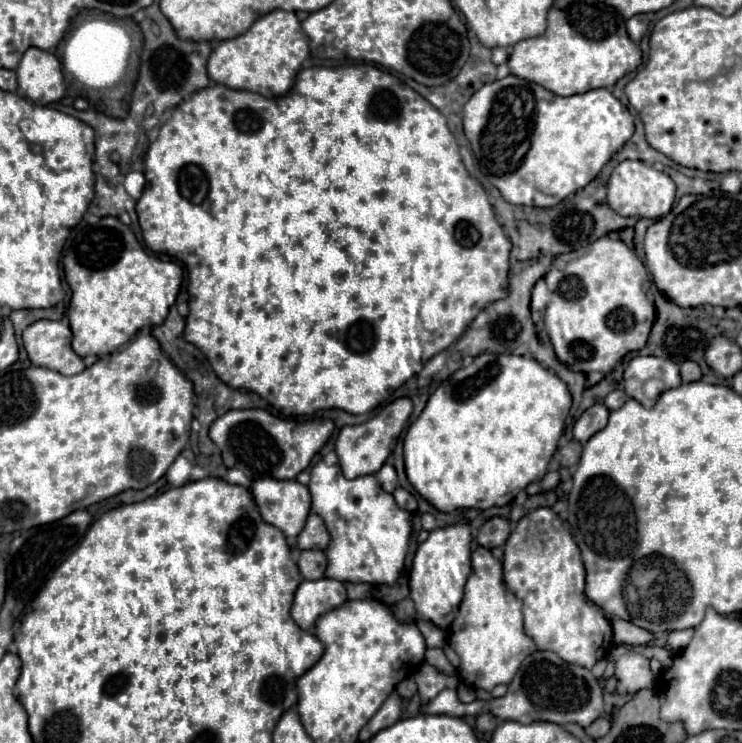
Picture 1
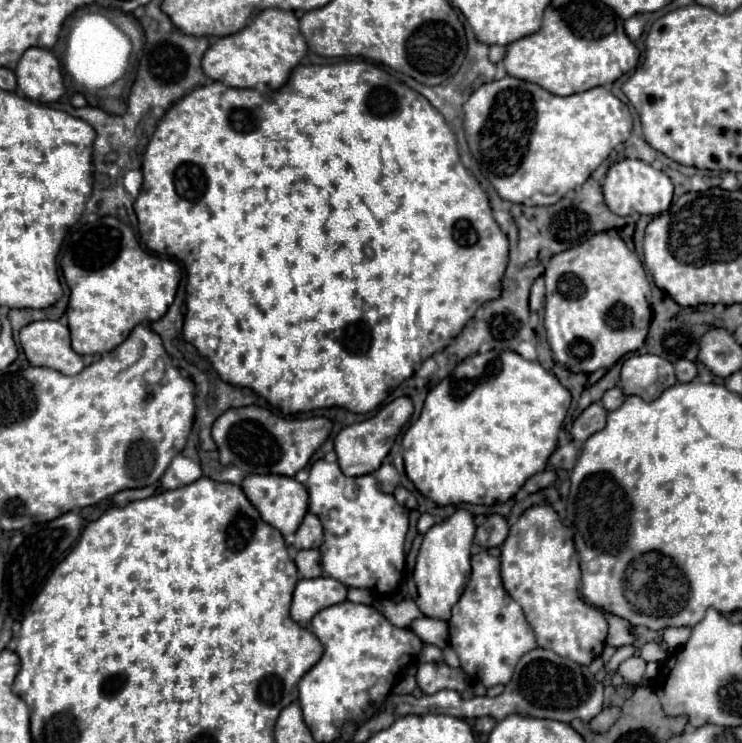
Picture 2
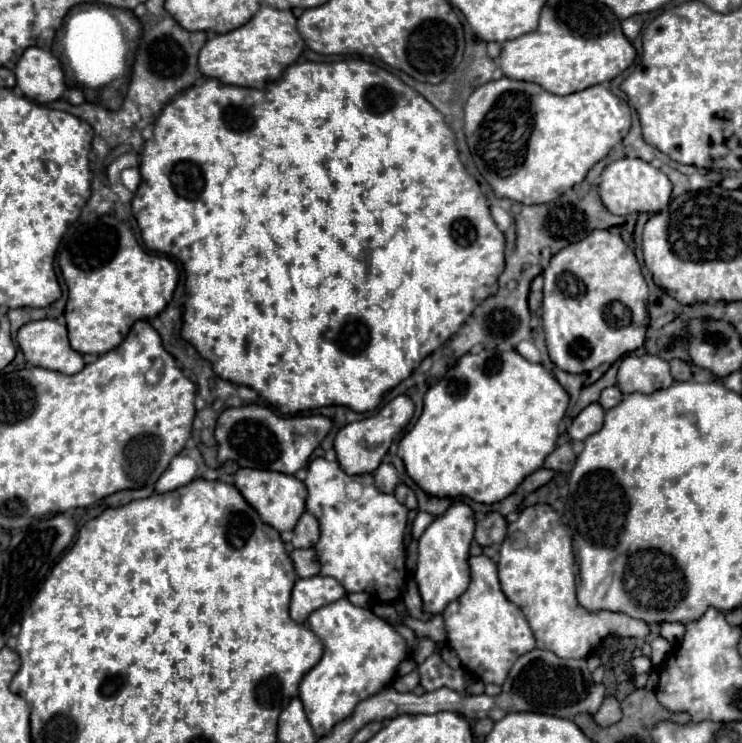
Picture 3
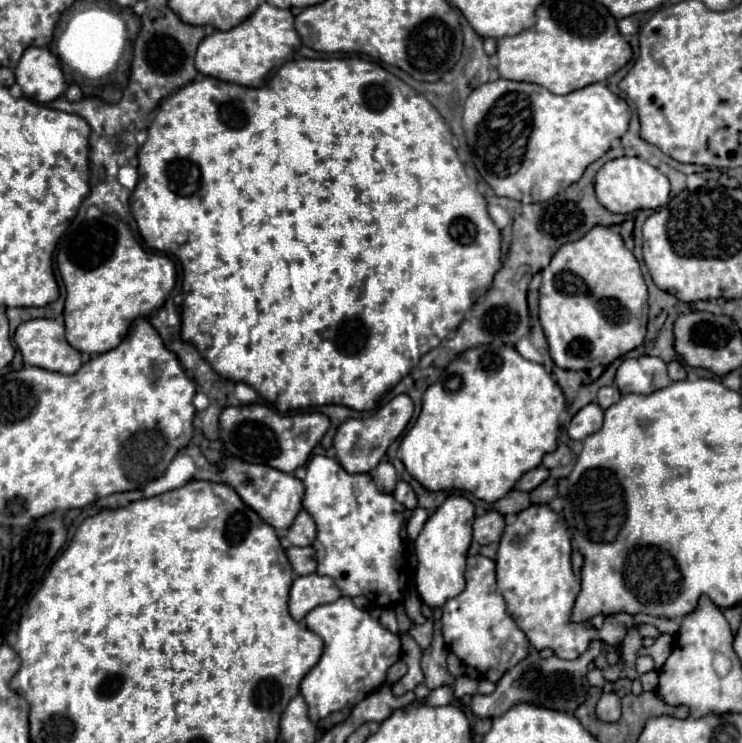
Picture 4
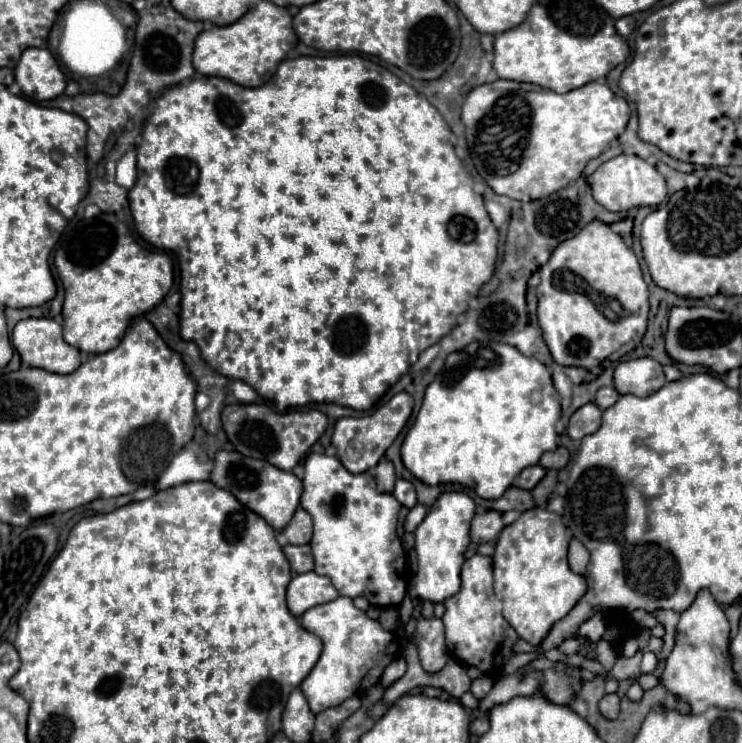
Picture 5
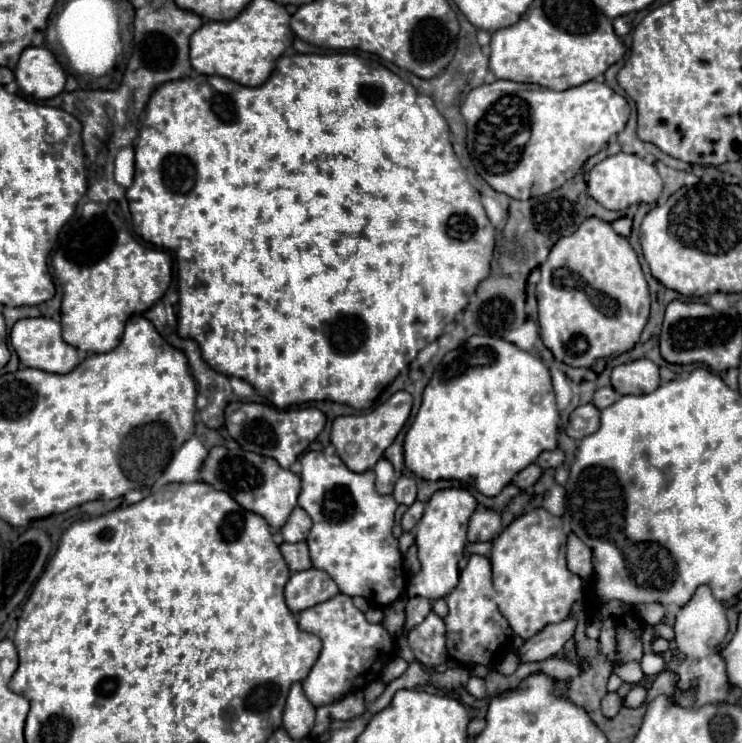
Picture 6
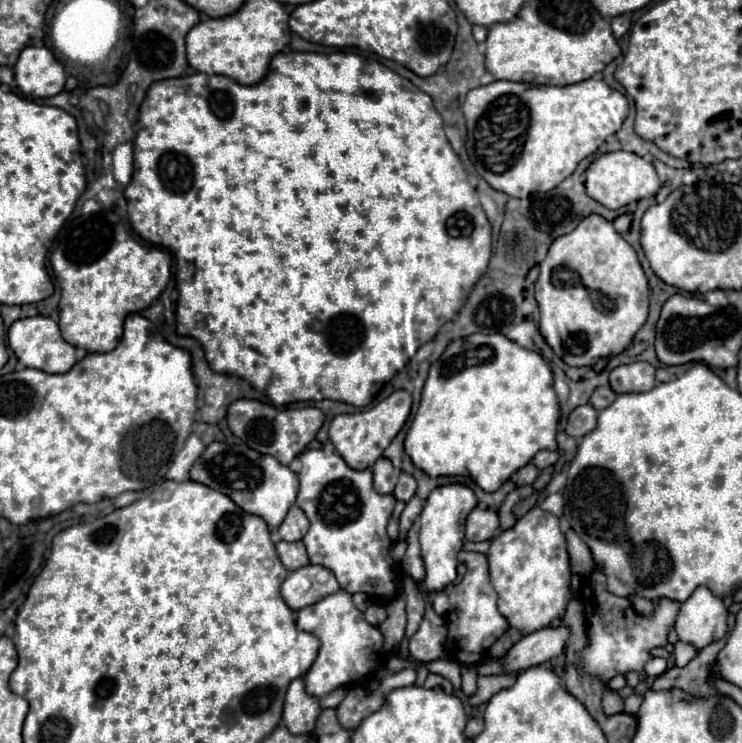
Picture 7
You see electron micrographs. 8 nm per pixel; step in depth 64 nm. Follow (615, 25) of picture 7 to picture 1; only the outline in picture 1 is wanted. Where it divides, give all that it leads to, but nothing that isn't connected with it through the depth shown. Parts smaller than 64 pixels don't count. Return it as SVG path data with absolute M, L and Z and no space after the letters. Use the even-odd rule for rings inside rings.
M636 14L634 18L630 18L630 20L626 22L630 38L632 38L634 42L640 42L642 36L646 34L646 30L648 30L648 24L650 24L650 20L648 20L646 14Z

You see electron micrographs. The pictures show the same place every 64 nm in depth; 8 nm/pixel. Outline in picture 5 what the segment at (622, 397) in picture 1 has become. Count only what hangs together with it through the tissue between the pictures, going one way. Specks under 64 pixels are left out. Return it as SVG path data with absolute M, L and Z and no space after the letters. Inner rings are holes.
M600 388L598 394L596 394L596 406L600 410L606 410L610 408L612 404L616 404L616 400L620 398L620 394L614 390L614 388Z

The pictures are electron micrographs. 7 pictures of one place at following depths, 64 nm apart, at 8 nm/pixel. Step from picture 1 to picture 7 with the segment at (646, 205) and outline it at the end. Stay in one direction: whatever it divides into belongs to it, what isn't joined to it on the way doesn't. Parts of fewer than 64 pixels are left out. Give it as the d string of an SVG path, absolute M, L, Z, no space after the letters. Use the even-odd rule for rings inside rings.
M610 152L594 160L588 170L586 170L586 192L592 196L596 202L610 210L618 210L630 202L642 200L642 198L652 198L660 190L660 178L650 162L644 158L632 154L632 152Z

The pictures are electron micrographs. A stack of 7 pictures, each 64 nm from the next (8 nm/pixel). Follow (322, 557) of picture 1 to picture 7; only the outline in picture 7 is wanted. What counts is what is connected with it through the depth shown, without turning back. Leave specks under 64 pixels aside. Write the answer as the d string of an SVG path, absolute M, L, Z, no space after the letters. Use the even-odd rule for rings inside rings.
M280 542L280 544L276 544L276 550L278 550L282 564L288 570L298 570L298 568L310 564L304 542Z

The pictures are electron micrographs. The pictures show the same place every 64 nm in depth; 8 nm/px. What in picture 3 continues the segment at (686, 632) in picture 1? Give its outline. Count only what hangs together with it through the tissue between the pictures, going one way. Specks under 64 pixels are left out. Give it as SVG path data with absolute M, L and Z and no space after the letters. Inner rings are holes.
M664 622L664 624L660 624L660 634L672 644L680 643L685 634L685 626L679 622Z

